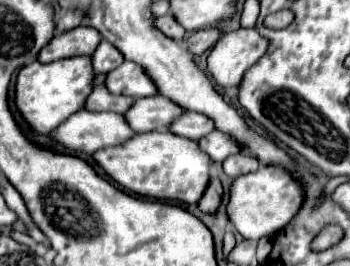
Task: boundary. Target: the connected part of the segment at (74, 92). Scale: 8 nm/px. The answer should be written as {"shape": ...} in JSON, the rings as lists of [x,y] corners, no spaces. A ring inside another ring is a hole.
{"shape":[[[74,56],[66,60],[56,60],[50,64],[32,62],[26,64],[16,82],[16,106],[22,112],[24,120],[40,134],[52,132],[60,122],[68,120],[74,112],[84,108],[84,102],[88,100],[88,94],[94,90],[94,78],[96,72],[92,70],[92,58],[90,56]]]}

